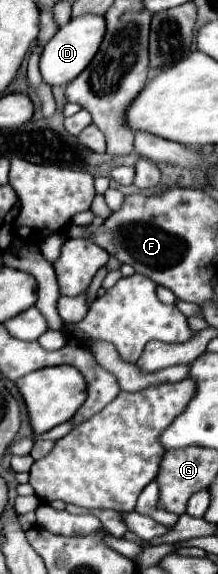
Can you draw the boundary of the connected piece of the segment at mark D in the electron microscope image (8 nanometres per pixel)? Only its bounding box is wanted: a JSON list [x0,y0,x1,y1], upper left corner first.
[41,16,105,86]

